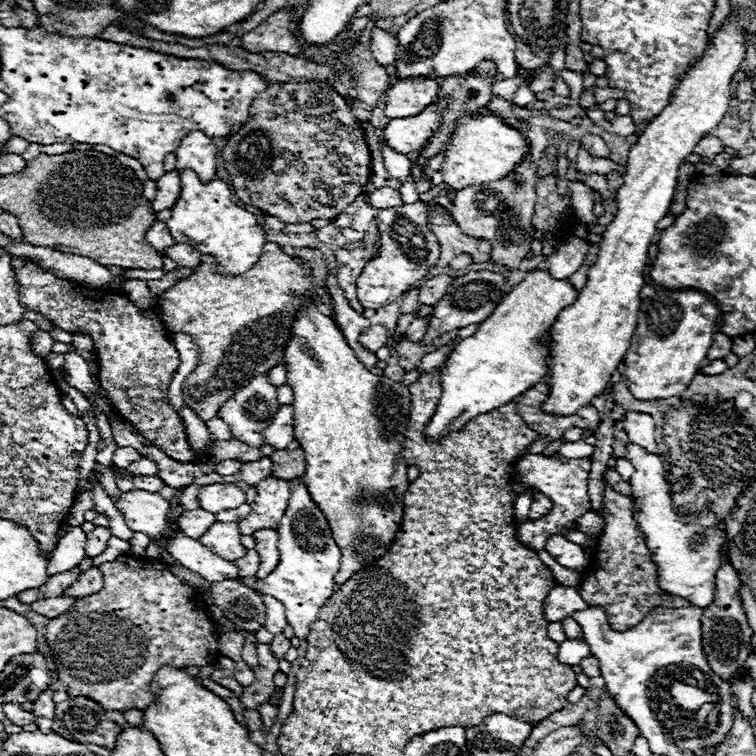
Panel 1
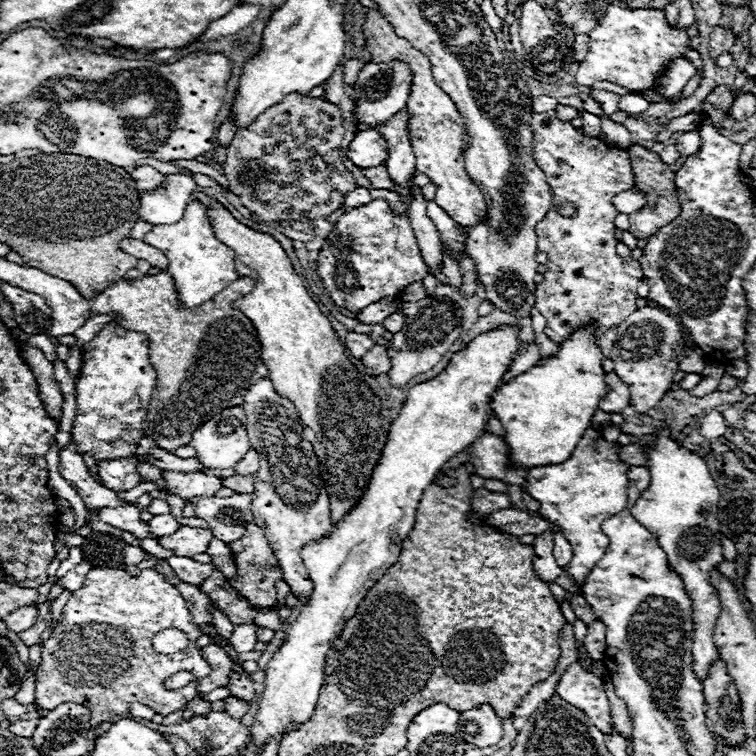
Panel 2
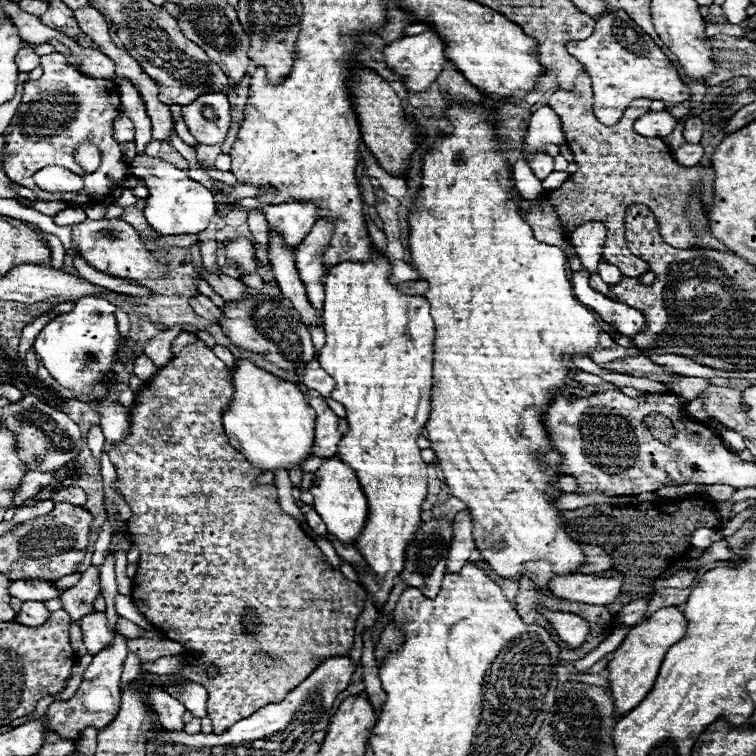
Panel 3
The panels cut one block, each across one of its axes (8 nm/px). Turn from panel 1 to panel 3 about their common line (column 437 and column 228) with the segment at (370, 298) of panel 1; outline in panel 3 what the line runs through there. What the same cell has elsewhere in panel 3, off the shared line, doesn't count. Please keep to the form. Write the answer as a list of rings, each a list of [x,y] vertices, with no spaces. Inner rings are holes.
[[[232,238],[224,242],[224,254],[230,262],[236,264],[236,268],[240,270],[240,274],[252,274],[256,272],[256,248],[248,238]]]

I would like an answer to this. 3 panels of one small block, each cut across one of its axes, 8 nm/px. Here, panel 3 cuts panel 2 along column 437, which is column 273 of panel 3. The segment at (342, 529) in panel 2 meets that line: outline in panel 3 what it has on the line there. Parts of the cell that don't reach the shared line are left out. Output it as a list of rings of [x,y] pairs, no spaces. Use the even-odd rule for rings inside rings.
[[[250,360],[236,362],[232,380],[236,386],[236,394],[230,402],[232,406],[226,408],[222,418],[230,444],[262,472],[290,470],[292,466],[308,460],[314,446],[316,412],[312,412],[300,388],[292,382],[264,372]]]

